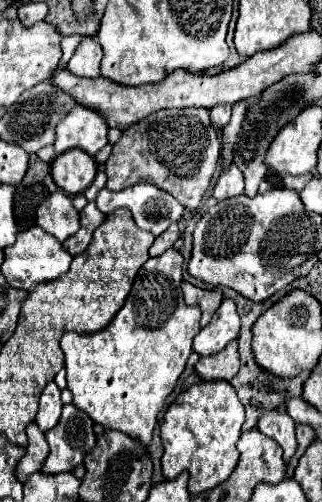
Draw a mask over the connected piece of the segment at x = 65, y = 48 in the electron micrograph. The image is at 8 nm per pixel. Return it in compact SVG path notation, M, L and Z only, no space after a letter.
M72 35L72 36L62 38L62 41L61 41L62 57L59 63L61 67L64 67L64 68L66 67L68 61L70 60L70 58L74 53L74 50L76 49L80 41L82 41L82 39L84 38L95 39L96 36L82 37L80 35Z

